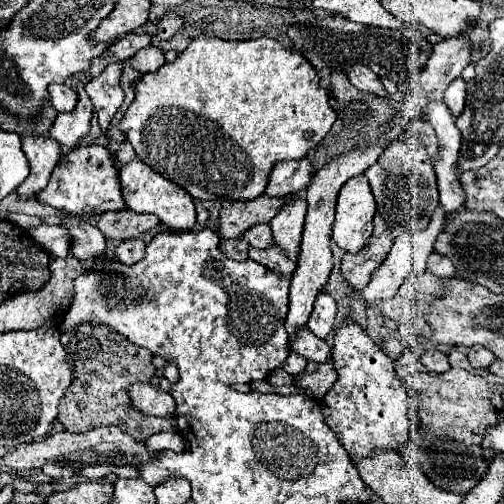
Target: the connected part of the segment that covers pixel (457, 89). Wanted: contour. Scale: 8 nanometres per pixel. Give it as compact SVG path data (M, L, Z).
M457 78L445 90L443 102L449 106L449 110L451 110L453 116L459 116L461 110L463 110L463 106L465 106L465 86L467 86L467 82L463 78Z

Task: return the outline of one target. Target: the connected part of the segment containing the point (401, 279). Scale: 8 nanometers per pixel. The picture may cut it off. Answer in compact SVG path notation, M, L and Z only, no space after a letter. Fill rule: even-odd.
M401 234L391 246L391 252L385 262L373 272L369 284L361 290L361 296L367 302L383 300L391 298L405 282L411 284L411 280L417 278L411 254L411 236Z

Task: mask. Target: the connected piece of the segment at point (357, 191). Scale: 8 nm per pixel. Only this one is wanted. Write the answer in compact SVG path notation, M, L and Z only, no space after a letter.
M363 174L349 178L337 196L337 214L331 238L347 252L359 252L373 230L375 204Z

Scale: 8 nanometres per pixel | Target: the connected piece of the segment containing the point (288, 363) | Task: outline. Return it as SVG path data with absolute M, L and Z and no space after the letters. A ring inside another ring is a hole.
M291 352L291 354L289 354L289 358L285 360L283 370L299 370L299 372L303 372L303 370L305 370L305 366L307 366L307 360L305 360L301 354Z

